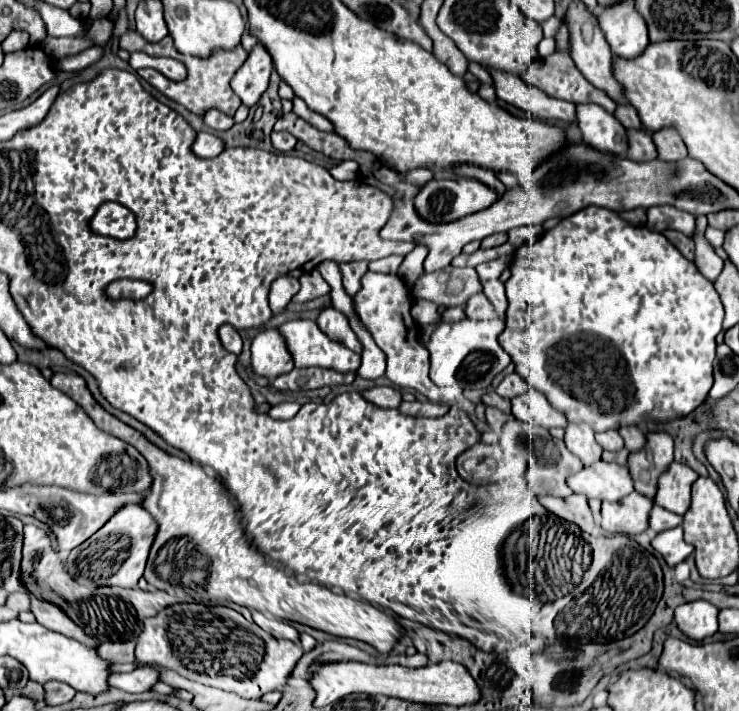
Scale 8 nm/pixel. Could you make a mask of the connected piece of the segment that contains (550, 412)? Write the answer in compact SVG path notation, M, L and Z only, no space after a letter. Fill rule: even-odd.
M529 388L525 394L517 398L511 398L511 410L515 418L525 420L535 426L543 426L543 428L553 428L553 426L565 428L567 426L567 418L559 410L555 410L541 392L533 388Z

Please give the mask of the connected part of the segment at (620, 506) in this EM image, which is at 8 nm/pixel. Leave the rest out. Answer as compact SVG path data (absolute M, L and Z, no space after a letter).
M635 490L617 502L603 502L601 526L611 534L641 534L647 530L649 510L653 500Z

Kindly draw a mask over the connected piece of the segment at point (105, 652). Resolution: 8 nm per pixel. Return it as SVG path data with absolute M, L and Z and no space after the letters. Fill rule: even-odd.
M136 639L127 641L103 642L97 650L107 662L135 662Z

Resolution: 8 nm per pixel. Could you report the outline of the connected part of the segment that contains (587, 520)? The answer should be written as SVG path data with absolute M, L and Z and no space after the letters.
M571 494L569 498L555 498L555 496L539 496L539 502L553 512L555 516L577 524L583 532L593 532L595 530L595 520L587 502L587 496L583 494Z

